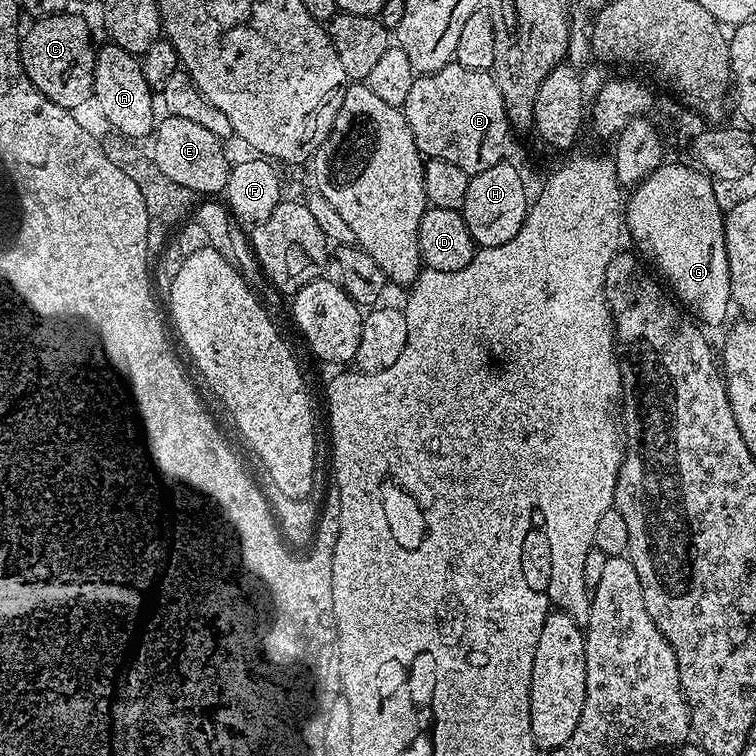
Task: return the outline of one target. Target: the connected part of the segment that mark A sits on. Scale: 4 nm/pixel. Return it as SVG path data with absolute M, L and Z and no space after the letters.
M111 42L102 43L96 49L94 62L94 86L92 95L95 103L100 103L100 112L109 124L113 133L119 134L129 141L140 142L140 139L151 137L154 132L152 120L152 96L154 89L142 78L139 59L131 56Z

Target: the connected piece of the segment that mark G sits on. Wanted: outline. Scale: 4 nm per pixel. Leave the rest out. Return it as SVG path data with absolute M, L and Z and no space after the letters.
M665 162L655 168L642 183L631 189L629 196L632 197L629 200L627 197L626 200L626 232L636 239L641 252L639 255L659 273L662 280L664 275L663 283L671 289L675 299L681 305L688 304L687 311L701 325L709 326L708 324L722 323L728 316L728 308L733 307L730 266L726 258L726 238L724 237L725 213L722 208L720 212L716 192L712 189L713 181L699 167L691 167Z

